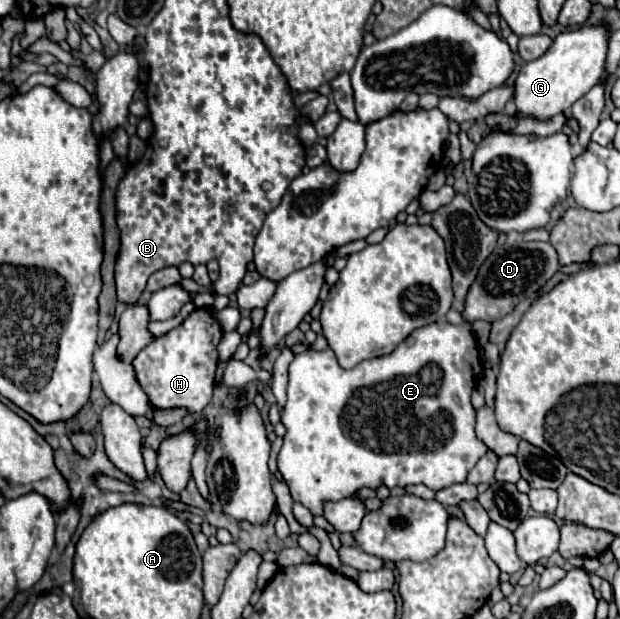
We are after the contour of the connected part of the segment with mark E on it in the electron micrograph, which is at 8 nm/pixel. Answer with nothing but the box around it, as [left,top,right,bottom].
[278,321,488,515]

